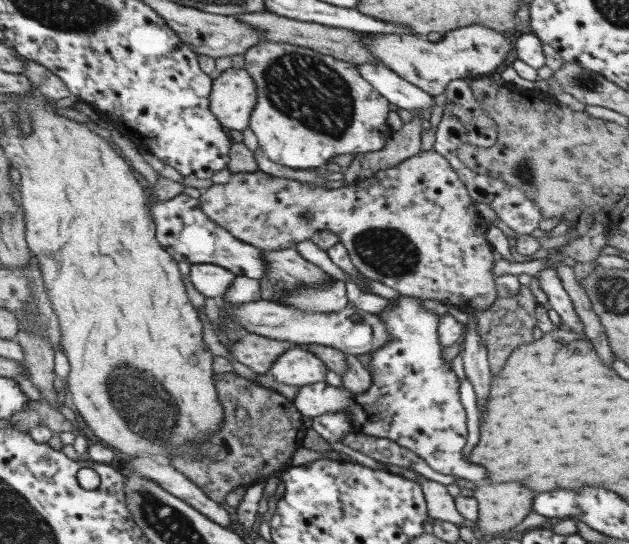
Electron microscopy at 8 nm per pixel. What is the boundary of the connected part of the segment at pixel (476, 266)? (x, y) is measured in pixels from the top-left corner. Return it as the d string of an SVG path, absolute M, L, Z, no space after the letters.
M434 149L423 150L396 167L341 188L311 186L258 170L233 174L227 183L214 183L201 190L199 199L200 208L212 222L220 224L236 239L265 252L294 248L310 240L316 231L329 230L347 248L359 273L396 289L403 296L438 299L447 306L464 306L477 313L488 310L499 298L491 272L495 265L493 249L486 239L489 224L478 214L476 202L447 159Z

